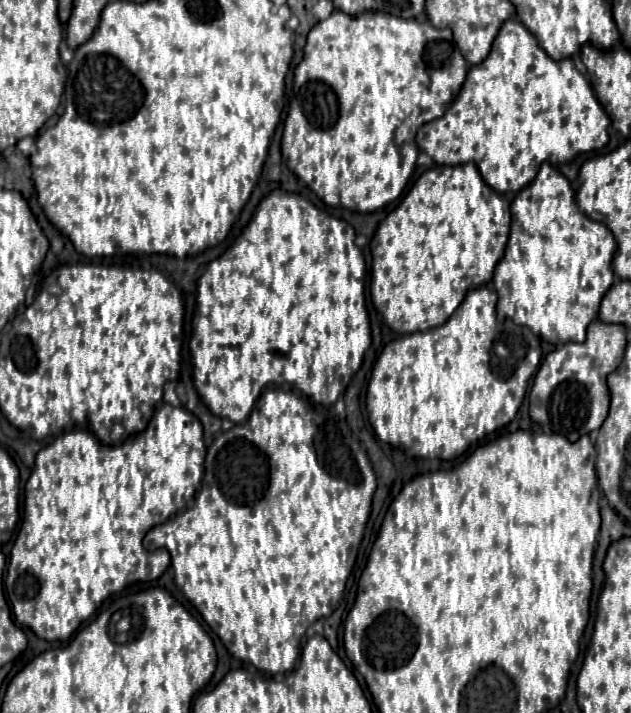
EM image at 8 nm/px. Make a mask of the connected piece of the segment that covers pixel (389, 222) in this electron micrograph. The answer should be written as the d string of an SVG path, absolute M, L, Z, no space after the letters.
M467 163L467 165L457 165L457 167L435 167L429 169L427 173L423 173L417 183L411 187L411 191L405 195L405 199L399 203L397 209L393 209L385 221L379 225L373 241L371 241L371 251L373 251L373 277L371 277L371 299L377 307L377 311L385 317L387 325L397 331L397 333L415 333L415 329L433 329L435 325L443 325L443 321L447 321L447 317L451 317L451 313L459 307L459 301L463 301L463 293L467 293L467 289L475 289L475 285L489 285L493 279L493 271L497 267L497 263L503 259L505 255L505 247L507 247L507 239L509 239L509 229L511 229L511 211L509 211L511 203L507 201L507 197L497 195L481 177L479 169L475 163Z

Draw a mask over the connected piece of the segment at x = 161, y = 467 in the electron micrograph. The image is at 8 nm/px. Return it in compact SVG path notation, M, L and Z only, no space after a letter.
M161 403L157 407L153 419L149 421L149 427L143 433L137 433L137 435L127 437L123 441L123 445L119 445L119 447L105 447L89 431L75 429L71 433L59 435L51 445L47 445L45 449L41 449L37 453L35 469L33 469L33 473L31 473L27 485L25 485L23 523L21 523L21 529L17 533L17 539L13 543L11 561L9 561L7 577L5 577L5 593L7 593L7 599L11 603L11 609L13 609L13 615L15 615L17 623L29 627L37 637L41 637L45 641L69 641L73 637L73 633L79 629L79 625L83 621L91 619L95 615L95 611L103 605L103 601L109 595L119 593L119 591L131 587L135 583L151 583L151 581L159 579L165 573L165 569L169 567L169 553L165 549L157 549L153 553L147 553L145 547L143 547L143 537L155 525L161 525L163 521L171 519L175 513L183 511L187 507L187 503L195 497L197 487L199 487L201 477L203 477L203 461L205 461L205 445L203 445L203 427L201 427L201 421L193 413L189 413L187 409L173 407L169 403Z

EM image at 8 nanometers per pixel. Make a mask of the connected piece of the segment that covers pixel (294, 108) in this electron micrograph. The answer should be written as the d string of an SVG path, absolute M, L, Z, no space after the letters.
M335 11L329 19L319 21L309 31L307 45L305 45L305 59L295 69L293 93L291 93L289 113L285 119L283 141L281 141L283 161L299 179L307 183L307 187L311 187L317 193L317 197L323 203L333 205L333 207L345 207L345 209L359 211L359 213L379 211L403 195L415 171L415 161L419 157L419 147L415 145L417 129L427 121L443 117L443 113L447 111L447 105L451 105L451 101L455 101L455 97L459 95L459 89L463 87L463 81L467 77L467 69L469 69L467 61L459 53L459 47L453 41L451 29L437 29L431 23L417 23L415 19L401 19L401 17L387 15L387 13L363 13L361 17L351 17L343 11Z

